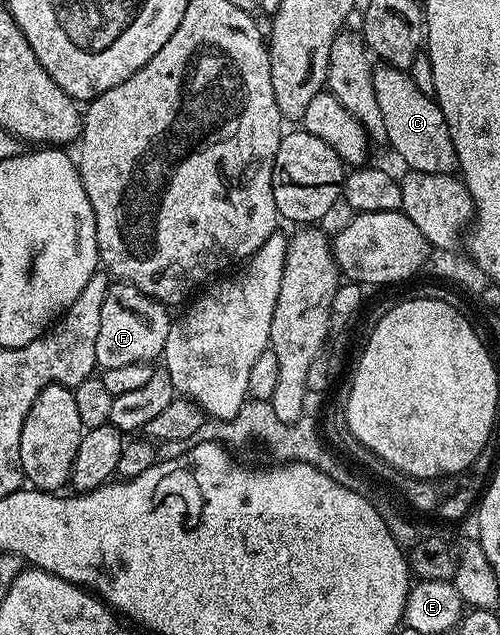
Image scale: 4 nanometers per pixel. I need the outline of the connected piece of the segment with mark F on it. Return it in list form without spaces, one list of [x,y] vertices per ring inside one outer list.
[[[110,283],[107,298],[103,298],[103,311],[99,314],[99,335],[95,338],[97,368],[130,366],[132,363],[152,365],[165,354],[167,334],[171,323],[170,309],[155,298],[143,294],[130,284]]]

